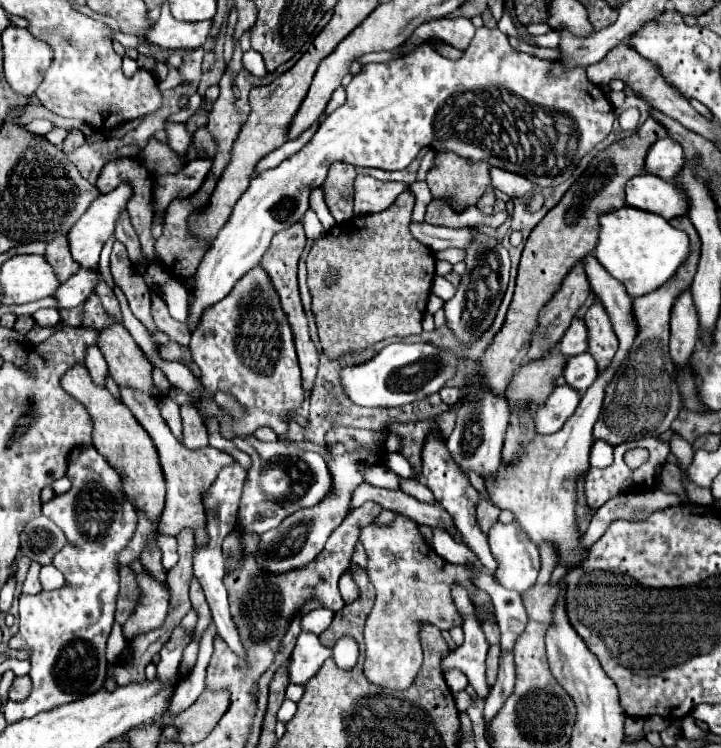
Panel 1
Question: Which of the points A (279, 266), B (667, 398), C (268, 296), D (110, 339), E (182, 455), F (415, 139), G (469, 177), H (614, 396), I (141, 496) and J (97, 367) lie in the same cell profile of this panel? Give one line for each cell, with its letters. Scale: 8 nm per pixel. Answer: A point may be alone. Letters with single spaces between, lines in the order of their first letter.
A
B H
C
D
E
F
G
I
J

